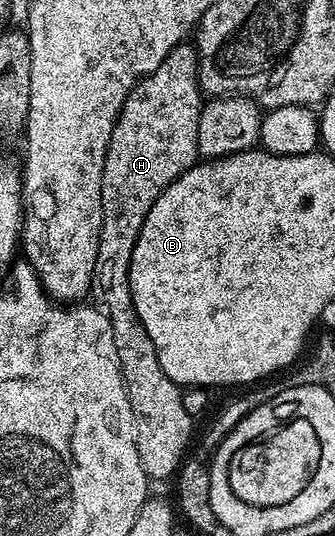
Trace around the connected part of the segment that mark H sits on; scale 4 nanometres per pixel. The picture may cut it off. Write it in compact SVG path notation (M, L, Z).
M184 43L175 46L173 51L169 51L161 67L157 67L157 71L153 71L148 77L142 77L131 88L131 94L127 96L117 115L113 135L109 139L105 171L101 175L101 243L97 243L97 267L93 271L90 296L103 300L101 305L107 317L111 323L117 323L121 331L135 329L139 321L137 311L133 307L129 267L133 259L133 247L145 223L145 215L149 215L153 203L157 203L161 191L165 191L169 183L173 183L186 169L192 169L200 160L197 147L197 127L201 108L198 76L199 57L195 54L194 44Z

